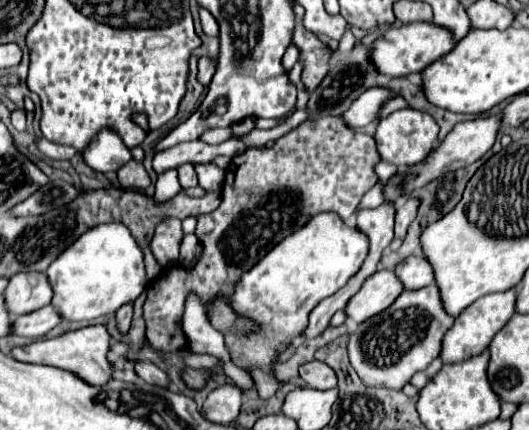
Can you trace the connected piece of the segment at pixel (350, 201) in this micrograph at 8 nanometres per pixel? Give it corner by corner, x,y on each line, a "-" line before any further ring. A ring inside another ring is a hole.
319,117
317,121
305,121
291,133
279,137
271,149
249,147
245,153
233,157
223,181
221,205
213,213
197,217
195,235
201,239
203,245
203,255
199,263
193,269
179,269
179,265
175,265
161,277
153,279
153,283
149,285
143,309
147,323
147,339
151,347
159,351
185,349
187,339
183,335
183,329
177,327
177,321
181,321
187,293
195,291
201,297
203,305
213,295
221,295
229,301
235,291
235,281
239,279
239,275
245,269
251,269
251,265
255,265
263,255
267,255
273,249
275,241
281,241
293,231
297,231
299,225
305,225
313,215
333,211
343,221
349,219
355,213
361,197
379,181
377,175
373,173
373,165
377,161
379,153
373,137
351,131
343,121
343,117

